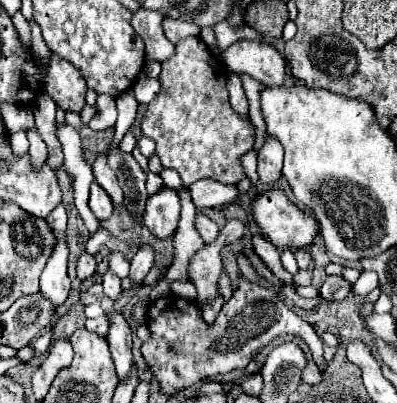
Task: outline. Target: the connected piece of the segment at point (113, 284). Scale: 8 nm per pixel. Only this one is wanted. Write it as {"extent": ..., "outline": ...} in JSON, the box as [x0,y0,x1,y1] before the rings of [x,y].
{"extent":[102,270,122,300],"outline":[[[106,270],[106,272],[102,274],[102,288],[104,288],[104,294],[110,296],[112,300],[116,300],[116,298],[122,294],[120,278],[118,278],[114,272],[110,272],[110,270]]]}

